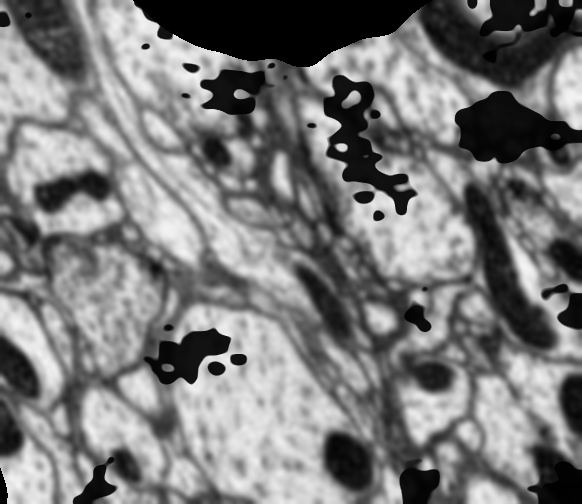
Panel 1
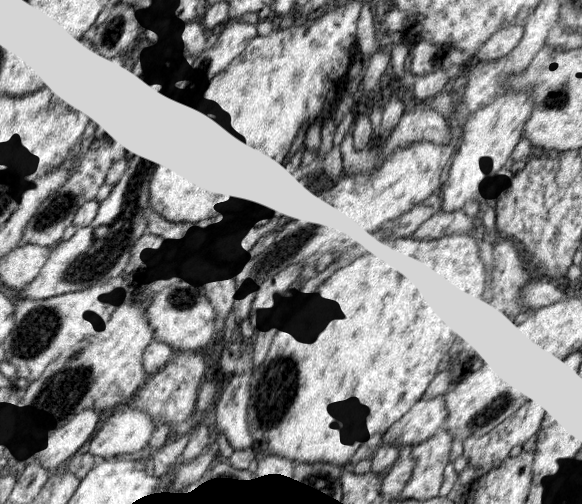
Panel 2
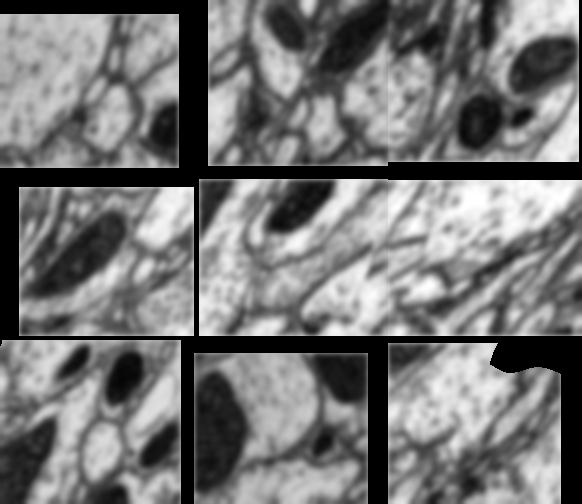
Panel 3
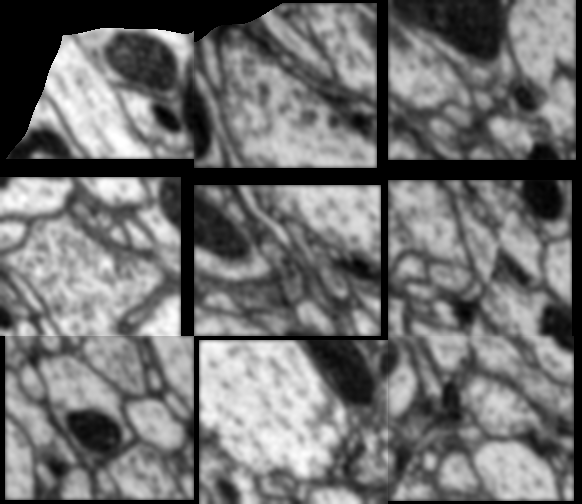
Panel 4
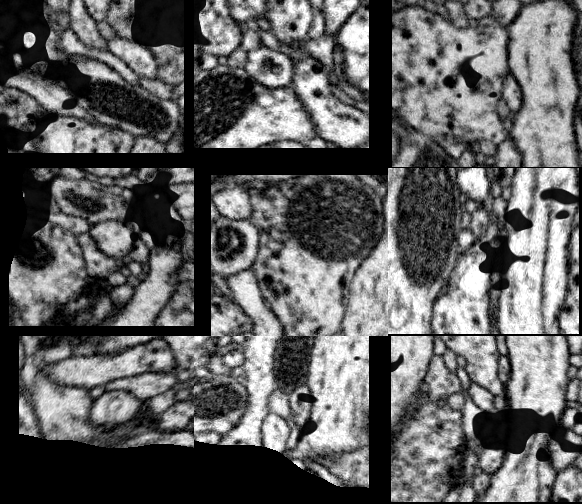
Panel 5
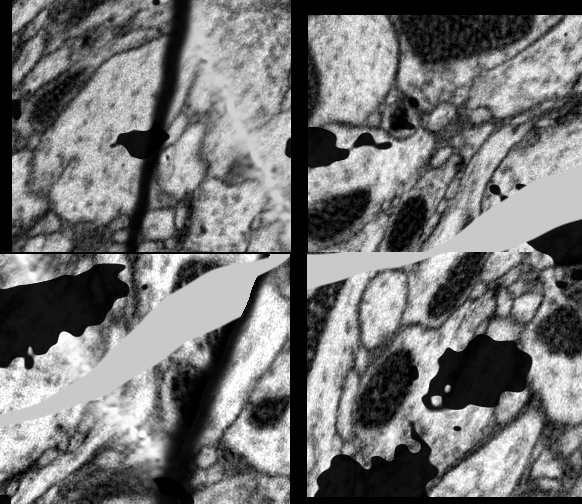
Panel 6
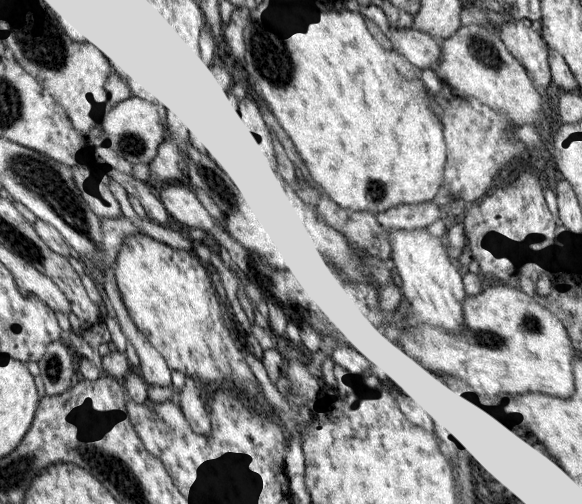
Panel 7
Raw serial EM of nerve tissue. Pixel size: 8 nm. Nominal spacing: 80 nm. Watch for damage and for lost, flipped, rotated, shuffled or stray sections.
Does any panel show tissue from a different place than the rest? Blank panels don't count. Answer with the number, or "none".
5

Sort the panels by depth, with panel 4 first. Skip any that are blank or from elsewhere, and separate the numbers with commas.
4, 3, 6, 1, 2, 7

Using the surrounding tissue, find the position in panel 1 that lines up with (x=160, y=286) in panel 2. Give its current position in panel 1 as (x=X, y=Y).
(x=469, y=361)

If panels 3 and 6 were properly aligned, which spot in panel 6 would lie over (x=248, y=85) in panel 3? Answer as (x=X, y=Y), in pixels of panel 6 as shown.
(x=545, y=413)

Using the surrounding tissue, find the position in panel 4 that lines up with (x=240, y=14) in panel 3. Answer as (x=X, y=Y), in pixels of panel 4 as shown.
(x=444, y=342)

